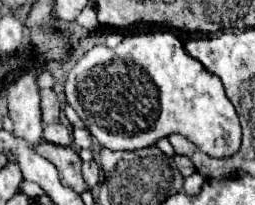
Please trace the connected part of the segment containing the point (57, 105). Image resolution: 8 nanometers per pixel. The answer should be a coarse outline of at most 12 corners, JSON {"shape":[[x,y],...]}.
{"shape":[[41,89],[43,123],[55,123],[61,101],[53,89]]}

